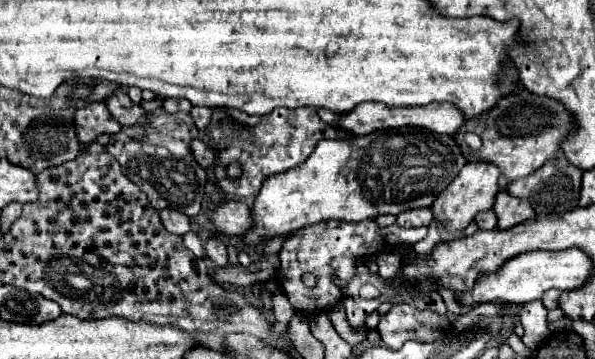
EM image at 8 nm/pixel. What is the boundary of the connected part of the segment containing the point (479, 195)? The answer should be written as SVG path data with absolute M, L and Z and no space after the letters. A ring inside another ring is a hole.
M467 162L467 166L463 166L463 170L457 174L455 182L451 182L451 186L447 186L447 190L443 190L443 194L439 194L439 198L435 198L433 202L433 214L435 218L449 230L463 230L469 226L469 222L485 210L493 208L495 202L495 194L499 192L499 168L493 166L491 162Z

